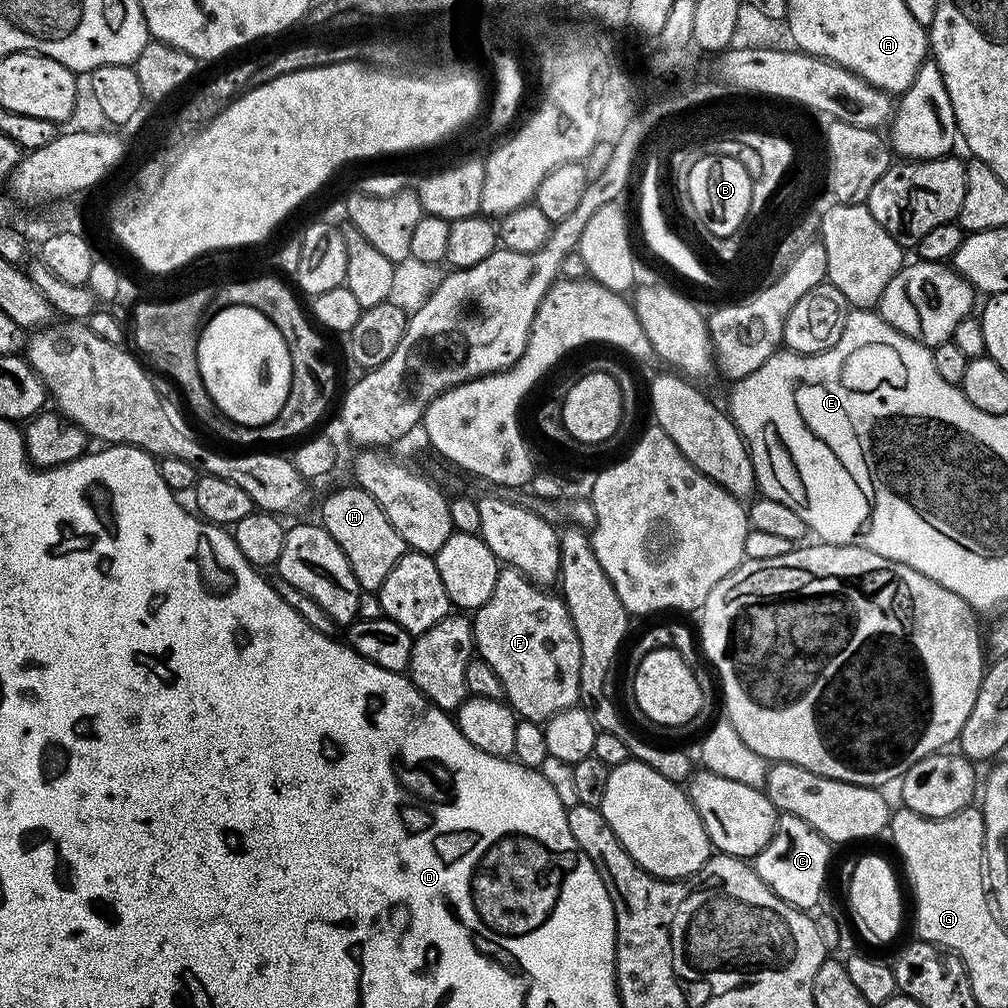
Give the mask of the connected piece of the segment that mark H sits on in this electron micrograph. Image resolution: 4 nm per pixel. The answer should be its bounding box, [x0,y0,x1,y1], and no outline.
[318,487,409,593]

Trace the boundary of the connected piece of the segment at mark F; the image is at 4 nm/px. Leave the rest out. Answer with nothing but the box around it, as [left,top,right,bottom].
[471,566,582,725]

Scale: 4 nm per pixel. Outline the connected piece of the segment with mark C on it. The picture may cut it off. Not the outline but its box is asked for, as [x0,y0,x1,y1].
[758,812,833,910]

